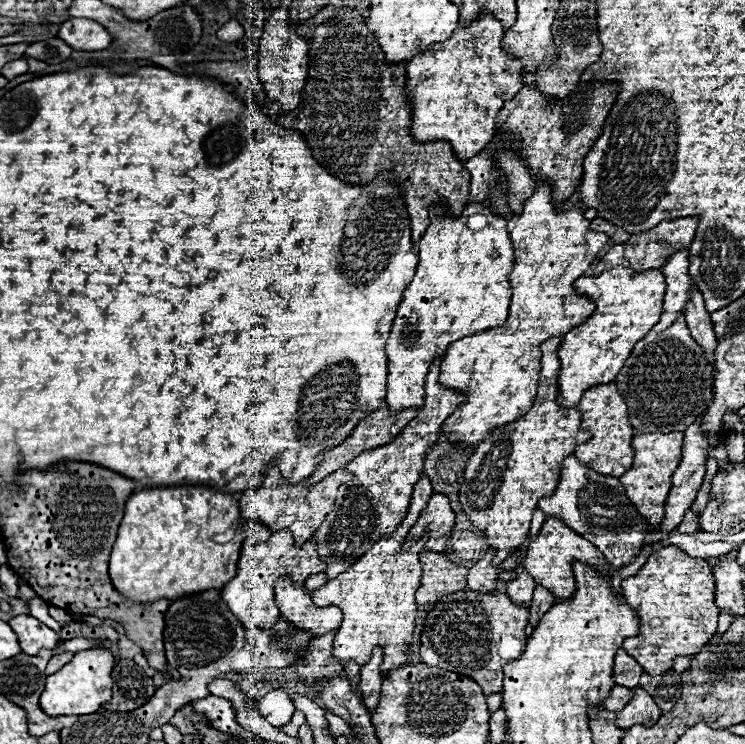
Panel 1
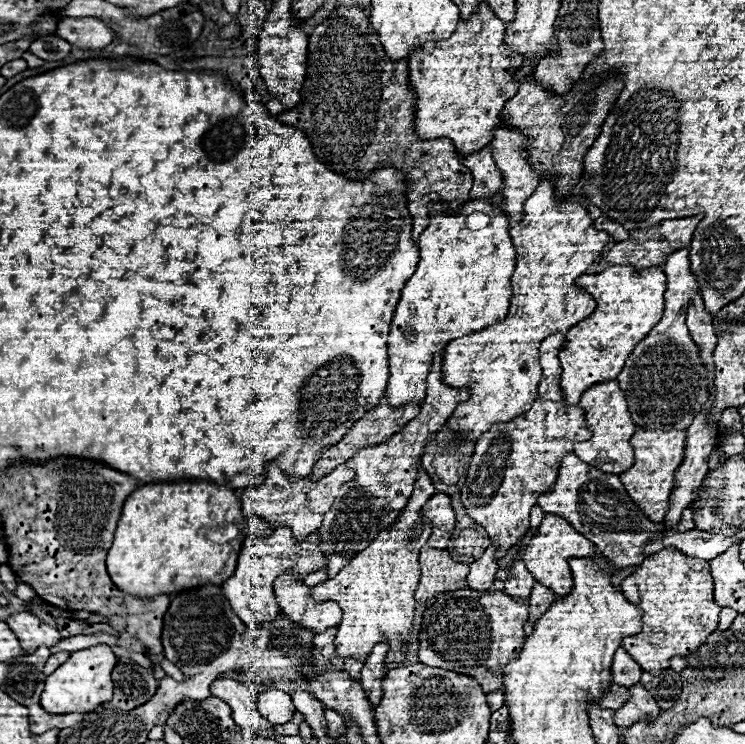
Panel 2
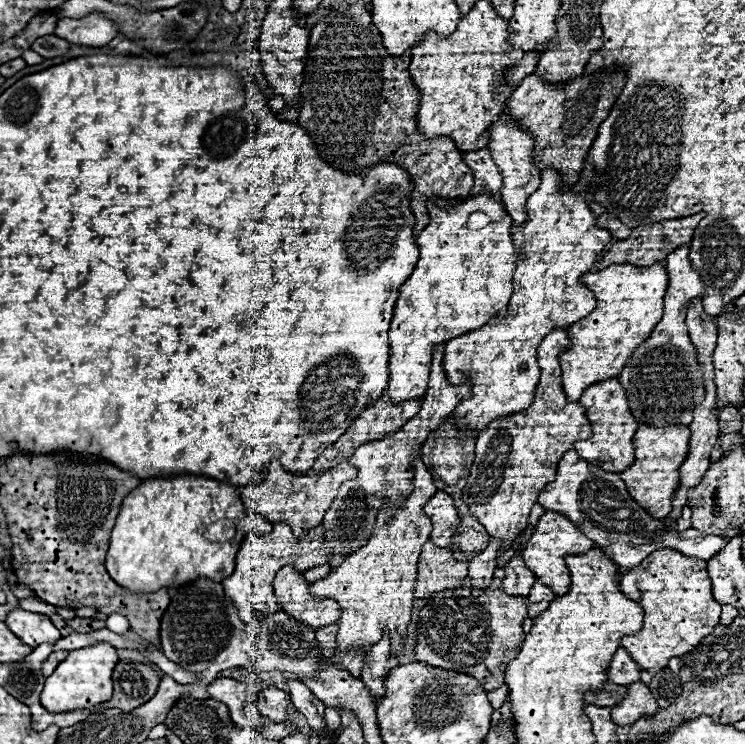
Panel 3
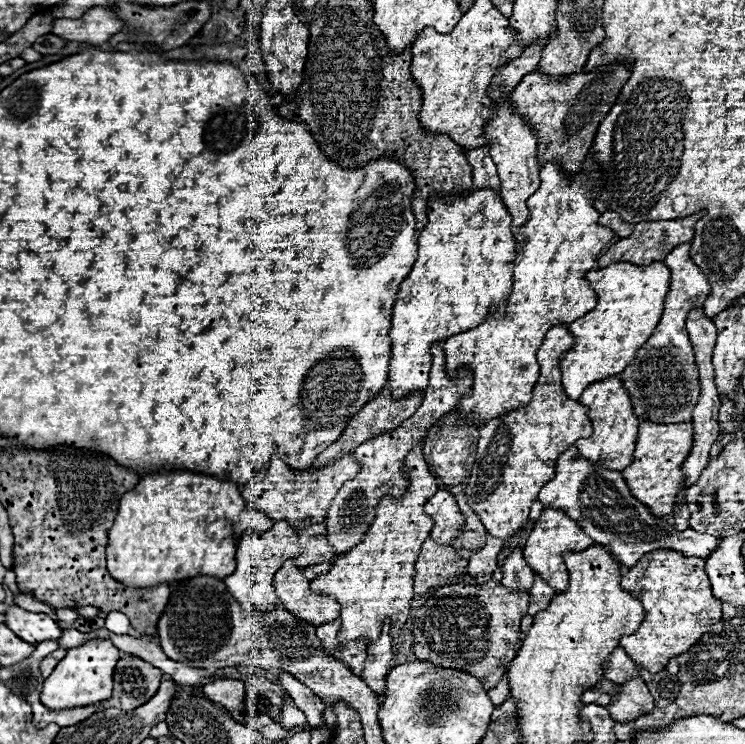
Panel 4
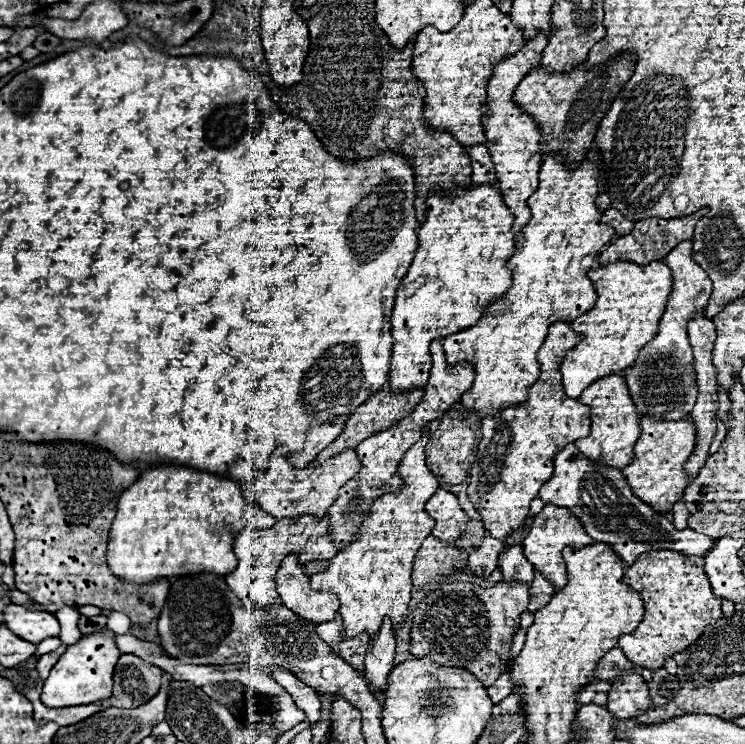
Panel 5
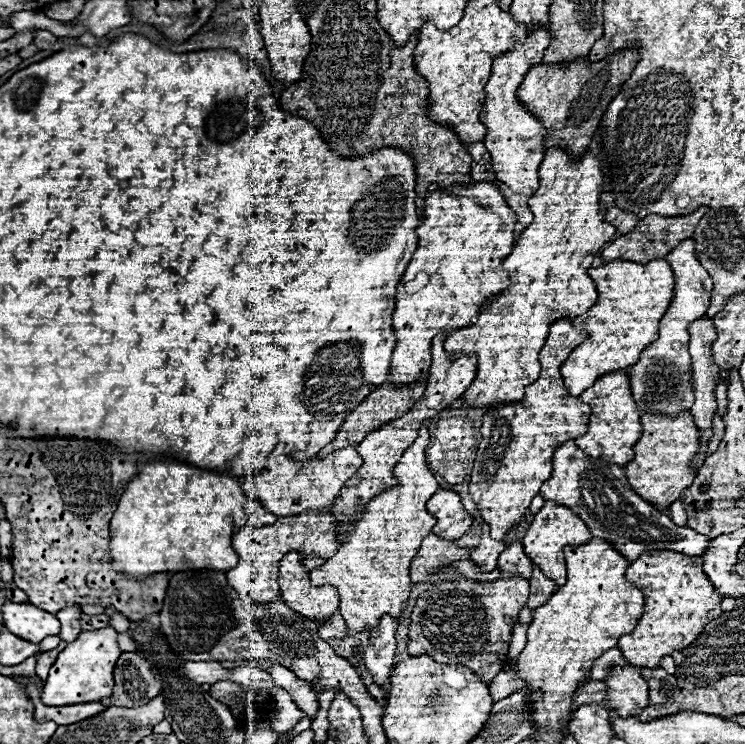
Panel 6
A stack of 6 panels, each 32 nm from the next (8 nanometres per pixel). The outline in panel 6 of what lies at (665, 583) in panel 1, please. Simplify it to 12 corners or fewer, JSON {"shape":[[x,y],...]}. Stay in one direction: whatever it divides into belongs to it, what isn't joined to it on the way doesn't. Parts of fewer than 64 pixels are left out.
{"shape":[[644,552],[626,580],[644,614],[618,638],[660,668],[720,616],[700,556]]}

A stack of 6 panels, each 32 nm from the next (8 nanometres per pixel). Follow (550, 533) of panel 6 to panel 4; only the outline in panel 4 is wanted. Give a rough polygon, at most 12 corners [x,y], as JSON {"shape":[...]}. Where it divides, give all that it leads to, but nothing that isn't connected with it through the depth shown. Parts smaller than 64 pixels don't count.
{"shape":[[544,508],[524,546],[524,560],[568,588],[564,552],[592,546],[562,510]]}

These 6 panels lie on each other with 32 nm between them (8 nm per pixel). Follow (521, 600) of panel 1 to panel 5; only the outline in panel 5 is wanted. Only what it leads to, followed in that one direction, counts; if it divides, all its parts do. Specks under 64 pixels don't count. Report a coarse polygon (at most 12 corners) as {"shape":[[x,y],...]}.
{"shape":[[522,546],[500,556],[504,580],[532,584],[534,568]]}

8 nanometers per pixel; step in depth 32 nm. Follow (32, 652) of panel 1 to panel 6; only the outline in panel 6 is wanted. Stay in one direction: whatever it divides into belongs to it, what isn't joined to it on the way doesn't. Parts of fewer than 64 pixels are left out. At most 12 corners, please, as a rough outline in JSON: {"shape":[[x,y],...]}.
{"shape":[[6,602],[4,626],[28,642],[60,634],[54,614]]}

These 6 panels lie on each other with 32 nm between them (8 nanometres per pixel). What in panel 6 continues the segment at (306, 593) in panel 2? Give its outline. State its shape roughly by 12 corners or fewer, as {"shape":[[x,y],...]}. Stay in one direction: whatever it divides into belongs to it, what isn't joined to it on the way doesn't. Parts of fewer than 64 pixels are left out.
{"shape":[[288,552],[278,572],[280,598],[308,620],[338,610],[332,586],[314,588]]}

